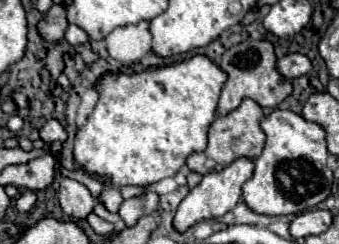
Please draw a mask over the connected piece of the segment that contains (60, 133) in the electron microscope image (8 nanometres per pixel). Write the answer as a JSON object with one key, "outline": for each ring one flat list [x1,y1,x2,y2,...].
{"outline":[[52,119,52,121,46,121,44,127,40,129,40,139,46,143,44,151,48,151,52,141,66,141,66,131,58,119]]}

